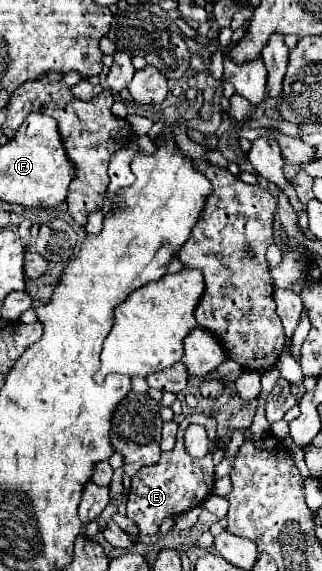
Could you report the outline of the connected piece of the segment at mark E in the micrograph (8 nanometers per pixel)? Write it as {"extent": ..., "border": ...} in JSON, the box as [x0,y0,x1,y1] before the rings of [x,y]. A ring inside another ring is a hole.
{"extent":[126,414,216,534],"border":[[[190,414],[186,416],[180,426],[178,426],[176,446],[170,452],[162,452],[160,462],[152,466],[142,466],[140,472],[132,478],[132,488],[128,494],[128,508],[126,508],[126,518],[132,520],[140,534],[156,534],[158,526],[162,524],[164,518],[176,518],[178,514],[200,506],[212,492],[212,480],[214,480],[214,462],[212,462],[212,452],[208,452],[204,458],[193,459],[184,447],[184,430],[190,424],[202,424],[208,432],[208,438],[216,438],[216,418],[206,416],[206,414]]]}

